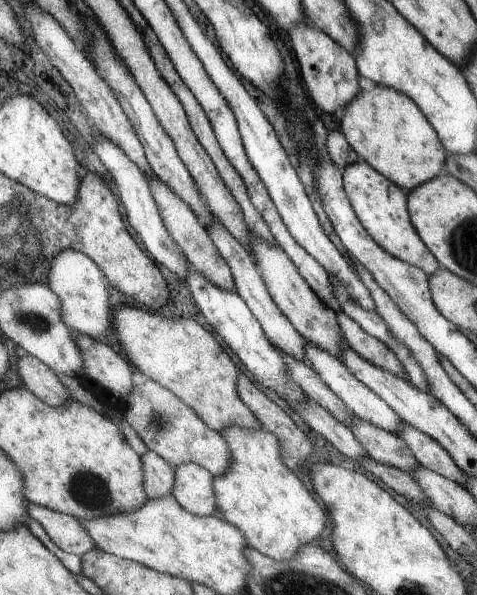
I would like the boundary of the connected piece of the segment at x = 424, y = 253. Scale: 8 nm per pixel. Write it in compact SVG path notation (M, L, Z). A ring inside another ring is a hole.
M364 159L351 163L342 172L344 189L347 190L347 196L359 220L389 254L423 269L429 275L442 267L438 258L428 249L427 244L412 225L410 211L406 209L406 195L400 186L396 187L391 179L381 174L379 170L375 170Z

